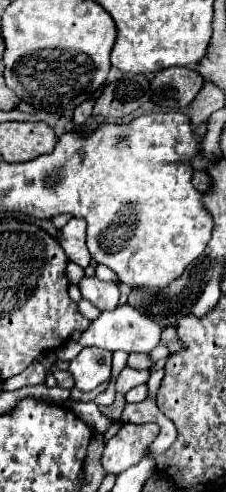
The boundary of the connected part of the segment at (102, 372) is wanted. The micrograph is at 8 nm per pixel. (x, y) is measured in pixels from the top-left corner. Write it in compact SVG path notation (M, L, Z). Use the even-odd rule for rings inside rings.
M87 346L77 358L69 362L69 372L75 380L75 388L89 392L111 376L111 352L97 346Z

